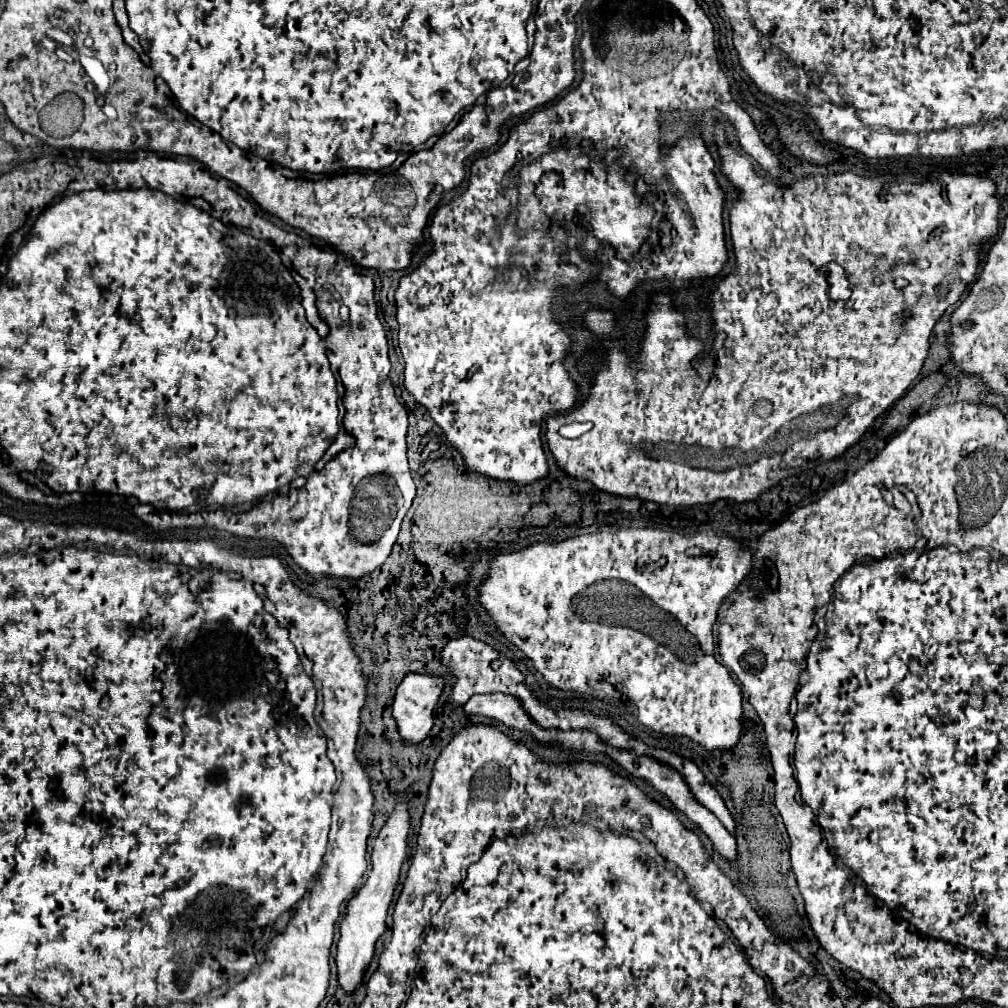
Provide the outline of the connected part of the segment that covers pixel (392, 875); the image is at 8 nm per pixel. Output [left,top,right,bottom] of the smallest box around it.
[337,802,409,994]

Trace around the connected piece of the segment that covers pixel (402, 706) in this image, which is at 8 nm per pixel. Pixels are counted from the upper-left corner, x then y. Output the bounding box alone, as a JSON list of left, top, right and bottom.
[393,674,445,744]

